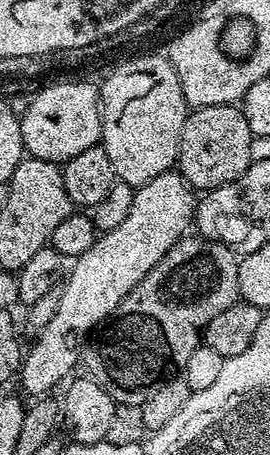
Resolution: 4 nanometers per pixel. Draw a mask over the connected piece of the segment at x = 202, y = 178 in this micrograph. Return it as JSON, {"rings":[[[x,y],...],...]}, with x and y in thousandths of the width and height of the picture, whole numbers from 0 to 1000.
{"rings":[[[878,231],[730,235],[693,253],[681,281],[670,284],[652,358],[659,378],[707,415],[733,422],[774,422],[856,402],[885,393],[933,356],[933,303],[930,281]]]}

